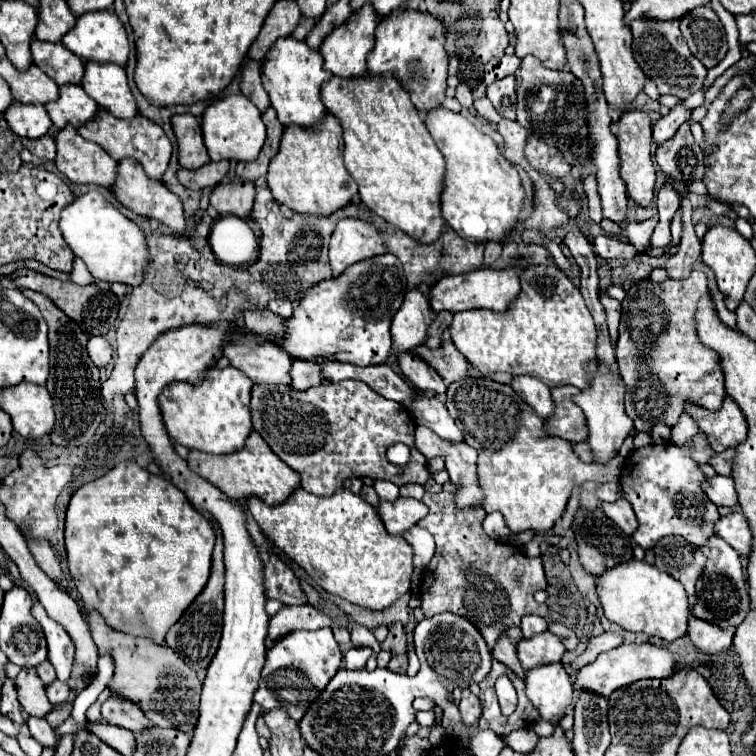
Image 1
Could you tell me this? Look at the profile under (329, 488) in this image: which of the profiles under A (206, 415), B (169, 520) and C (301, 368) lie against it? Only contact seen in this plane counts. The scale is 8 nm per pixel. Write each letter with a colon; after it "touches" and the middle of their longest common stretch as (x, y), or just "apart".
A: touches (249, 407)
B: apart
C: touches (315, 385)

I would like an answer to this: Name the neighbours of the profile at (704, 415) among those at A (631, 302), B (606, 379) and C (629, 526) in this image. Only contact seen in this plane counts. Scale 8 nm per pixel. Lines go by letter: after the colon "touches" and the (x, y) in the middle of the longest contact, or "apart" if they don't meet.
A: touches (703, 406)
B: apart
C: apart

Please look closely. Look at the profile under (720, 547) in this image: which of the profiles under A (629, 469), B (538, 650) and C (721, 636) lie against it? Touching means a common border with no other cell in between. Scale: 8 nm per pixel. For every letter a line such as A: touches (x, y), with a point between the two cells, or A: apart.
A: touches (707, 540)
B: apart
C: touches (711, 623)

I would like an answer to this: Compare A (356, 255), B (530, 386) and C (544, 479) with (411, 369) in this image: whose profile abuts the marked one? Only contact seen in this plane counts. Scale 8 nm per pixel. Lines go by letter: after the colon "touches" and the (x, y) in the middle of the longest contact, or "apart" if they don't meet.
A: apart
B: apart
C: touches (446, 391)

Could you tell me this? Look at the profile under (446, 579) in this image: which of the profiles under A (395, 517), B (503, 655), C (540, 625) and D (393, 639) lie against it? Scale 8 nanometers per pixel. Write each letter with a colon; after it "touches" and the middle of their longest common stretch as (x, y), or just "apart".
A: touches (427, 512)
B: touches (503, 634)
C: touches (531, 614)
D: apart

